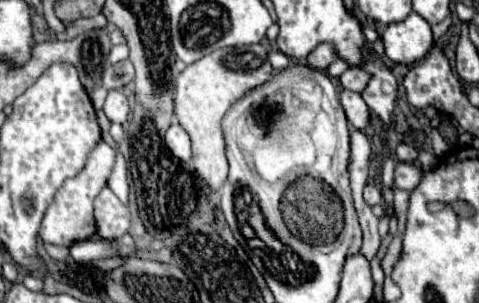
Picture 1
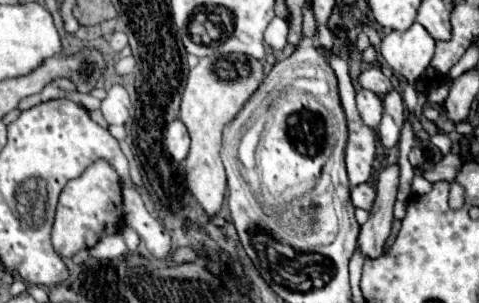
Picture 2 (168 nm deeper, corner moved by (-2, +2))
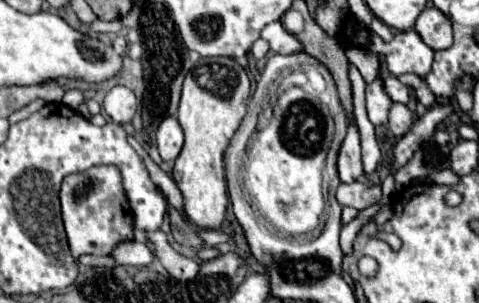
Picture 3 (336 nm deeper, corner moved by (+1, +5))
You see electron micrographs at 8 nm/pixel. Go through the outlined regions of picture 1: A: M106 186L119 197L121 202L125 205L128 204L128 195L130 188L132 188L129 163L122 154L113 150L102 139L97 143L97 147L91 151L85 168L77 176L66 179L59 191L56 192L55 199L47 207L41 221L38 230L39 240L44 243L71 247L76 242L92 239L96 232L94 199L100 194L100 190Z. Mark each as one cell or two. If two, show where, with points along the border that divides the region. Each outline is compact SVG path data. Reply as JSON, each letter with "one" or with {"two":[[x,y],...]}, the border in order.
{"A":{"two":[[117,152],[105,183],[107,185]]}}

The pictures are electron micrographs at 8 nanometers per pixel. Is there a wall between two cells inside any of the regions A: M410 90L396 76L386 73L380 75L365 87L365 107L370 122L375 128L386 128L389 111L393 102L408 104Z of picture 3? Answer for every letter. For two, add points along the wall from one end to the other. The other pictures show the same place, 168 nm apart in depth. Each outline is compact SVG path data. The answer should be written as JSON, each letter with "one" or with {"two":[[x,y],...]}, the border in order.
{"A":{"two":[[382,75],[381,83],[383,90],[393,101]]}}

